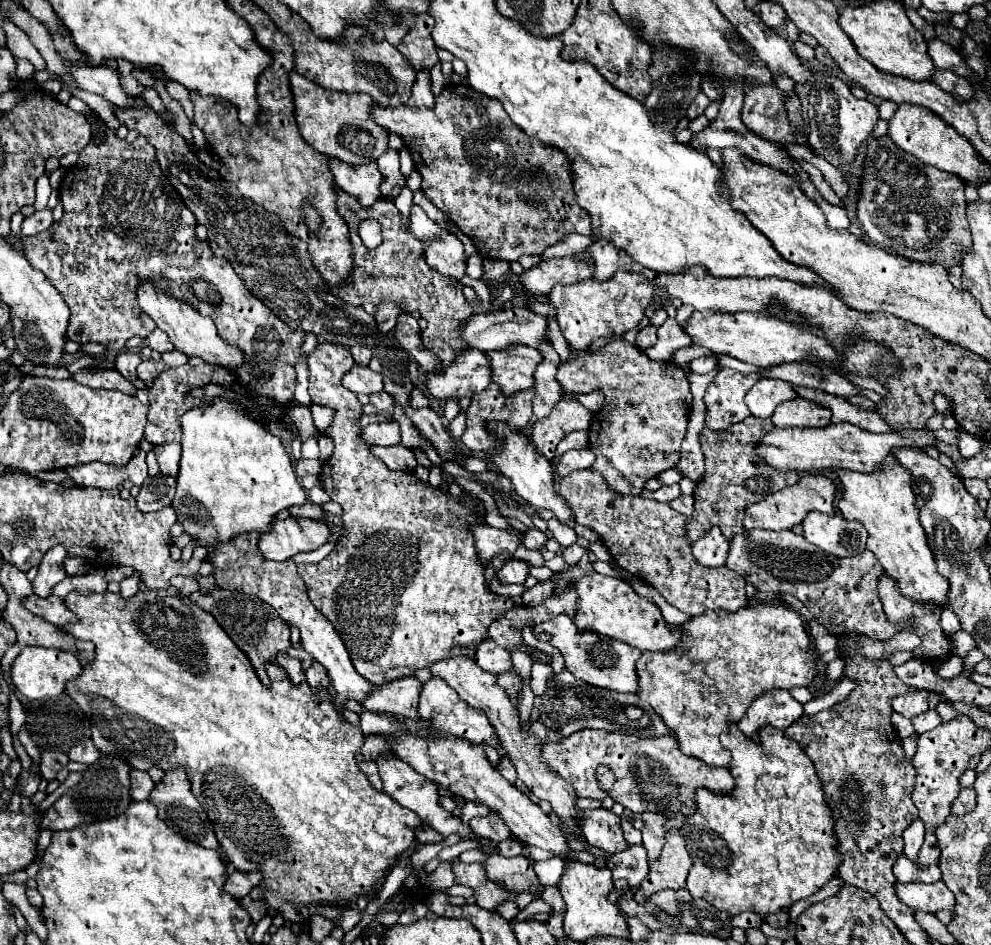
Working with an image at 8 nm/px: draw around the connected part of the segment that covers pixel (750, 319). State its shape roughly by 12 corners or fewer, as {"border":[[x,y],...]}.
{"border":[[703,310],[693,344],[761,368],[841,360],[823,336],[769,314]]}

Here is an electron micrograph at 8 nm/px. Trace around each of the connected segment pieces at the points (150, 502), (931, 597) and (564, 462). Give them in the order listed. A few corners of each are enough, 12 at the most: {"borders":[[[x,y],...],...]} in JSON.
{"borders":[[[167,476],[147,478],[137,496],[141,512],[171,504],[175,490]],[[895,456],[873,474],[837,472],[839,512],[867,530],[905,598],[949,606]],[[589,448],[569,450],[561,456],[557,474],[563,478],[575,470],[591,468]]]}

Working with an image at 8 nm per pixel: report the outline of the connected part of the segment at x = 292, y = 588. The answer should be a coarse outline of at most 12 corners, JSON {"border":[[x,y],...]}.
{"border":[[257,532],[209,550],[217,586],[269,602],[339,698],[375,686],[311,604],[292,559],[265,560]]}

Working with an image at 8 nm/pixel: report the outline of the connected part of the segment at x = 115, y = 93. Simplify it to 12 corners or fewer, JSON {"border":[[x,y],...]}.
{"border":[[71,64],[79,88],[117,108],[135,98],[121,88],[115,68]]}

